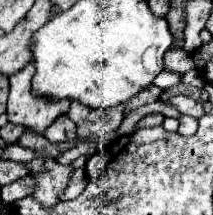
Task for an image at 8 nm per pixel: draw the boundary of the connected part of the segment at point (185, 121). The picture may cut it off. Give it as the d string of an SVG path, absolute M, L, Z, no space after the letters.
M181 116L179 118L179 130L181 136L193 136L197 132L197 120L191 116Z

